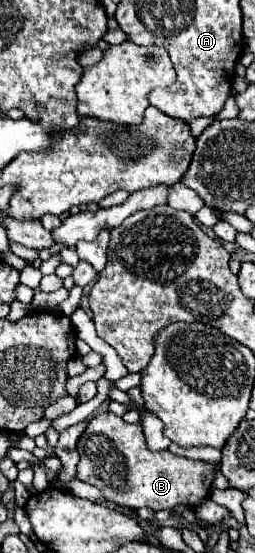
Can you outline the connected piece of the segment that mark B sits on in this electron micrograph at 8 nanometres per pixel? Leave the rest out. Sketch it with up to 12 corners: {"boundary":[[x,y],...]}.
{"boundary":[[111,411],[77,443],[77,479],[107,505],[195,507],[213,463],[151,453]]}

